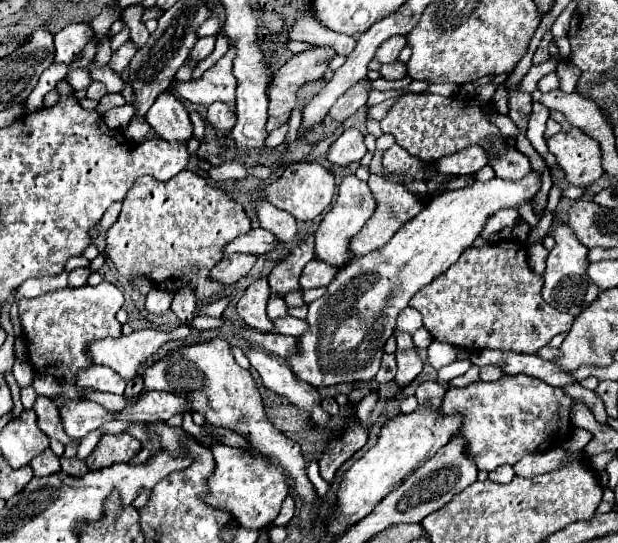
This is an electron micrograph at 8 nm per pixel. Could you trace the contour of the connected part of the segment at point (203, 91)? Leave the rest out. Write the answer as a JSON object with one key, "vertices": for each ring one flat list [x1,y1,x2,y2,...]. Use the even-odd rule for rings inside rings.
{"vertices":[[233,46,199,80,177,82,169,90,177,98,187,98,189,102,203,104,203,106,209,106,217,100,225,102,229,106,235,106,237,78,233,78]]}

